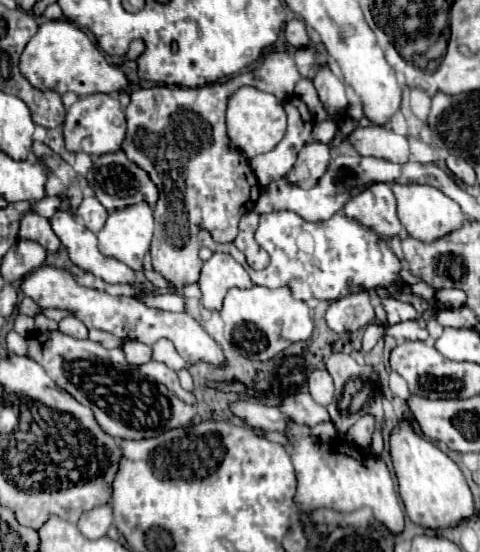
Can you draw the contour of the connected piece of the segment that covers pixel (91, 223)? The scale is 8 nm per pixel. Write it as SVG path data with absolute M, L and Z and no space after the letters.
M86 197L78 207L78 217L84 221L84 225L92 233L98 233L108 219L108 211L100 205L100 201L96 197Z

